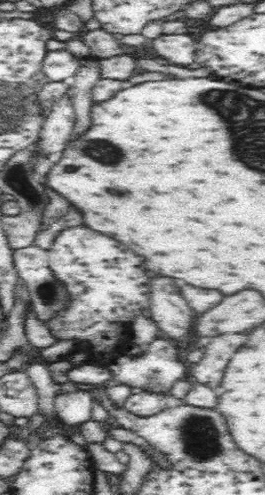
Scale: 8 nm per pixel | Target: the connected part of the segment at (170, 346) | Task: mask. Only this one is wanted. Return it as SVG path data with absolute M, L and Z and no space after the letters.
M160 335L152 340L149 345L146 346L146 354L138 356L138 358L131 358L122 354L115 360L104 364L107 368L107 372L110 374L110 380L99 384L95 388L106 389L111 384L128 384L130 387L140 387L144 391L164 393L168 395L168 392L173 388L173 385L180 379L183 379L186 372L184 363L178 359L178 353L176 353L176 347L174 341L168 337Z

